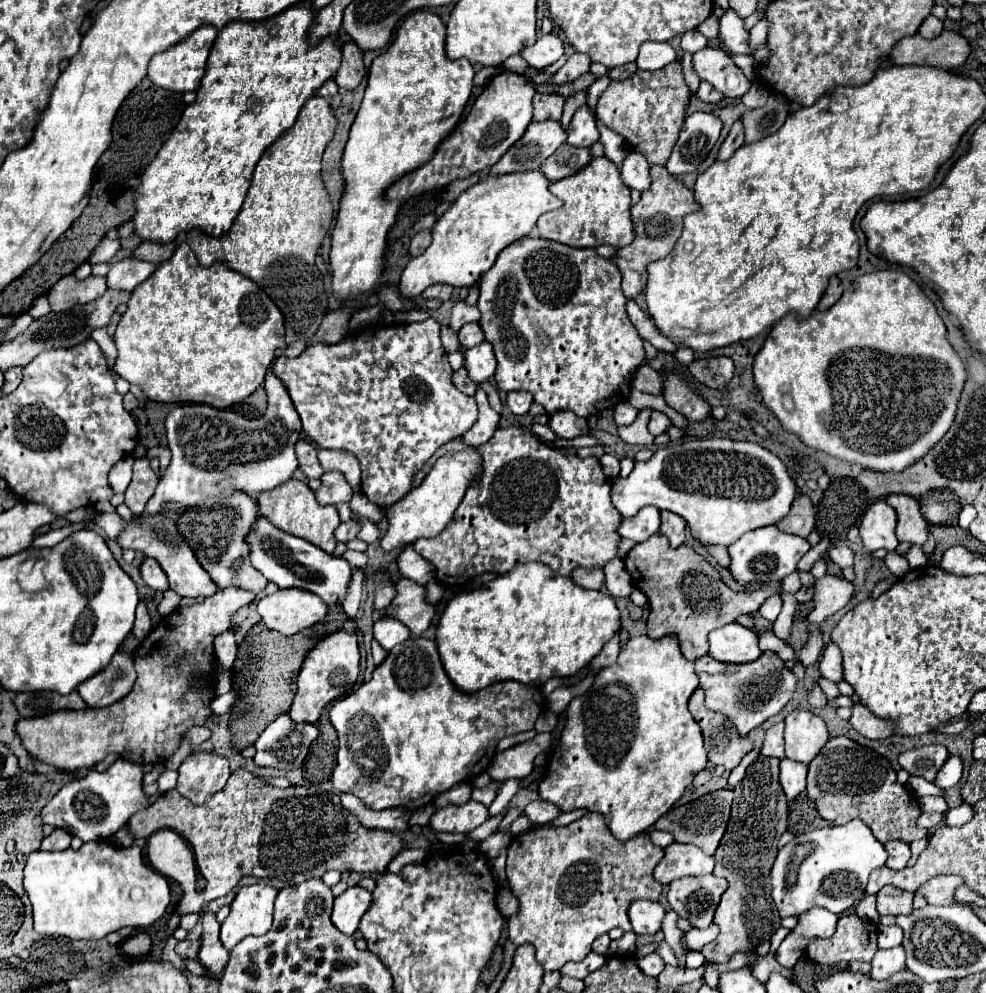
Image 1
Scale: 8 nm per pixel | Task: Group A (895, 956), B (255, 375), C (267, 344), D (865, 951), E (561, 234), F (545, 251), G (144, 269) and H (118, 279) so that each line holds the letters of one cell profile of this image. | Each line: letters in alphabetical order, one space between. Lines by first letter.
A
B C
D
E
F
G H

